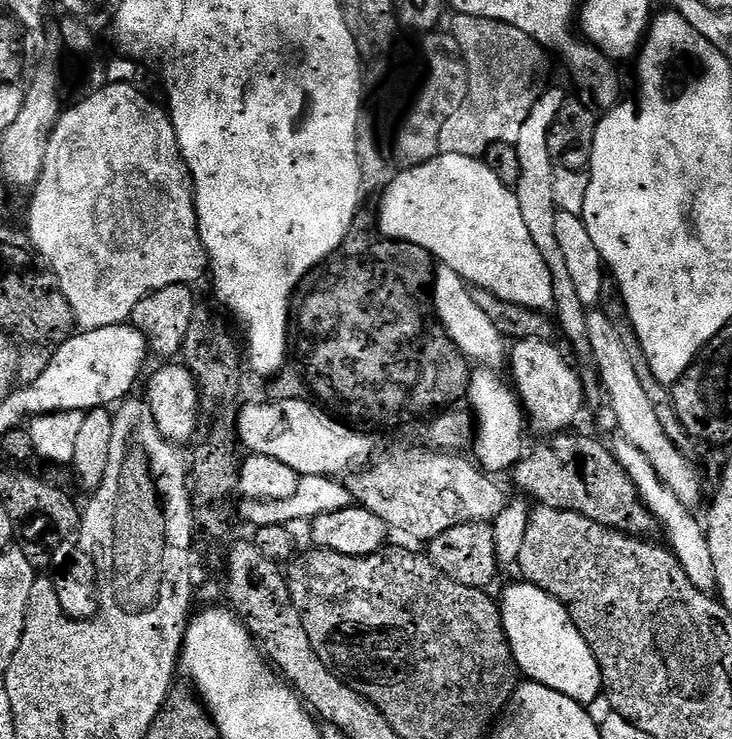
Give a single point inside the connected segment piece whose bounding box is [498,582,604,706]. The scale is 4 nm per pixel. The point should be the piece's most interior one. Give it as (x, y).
(547, 646)

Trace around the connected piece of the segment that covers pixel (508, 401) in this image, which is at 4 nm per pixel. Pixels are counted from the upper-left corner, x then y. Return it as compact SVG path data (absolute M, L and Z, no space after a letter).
M492 370L473 371L472 381L468 384L467 403L474 413L474 449L476 460L481 464L483 471L488 474L496 472L507 473L515 468L521 456L526 451L524 444L524 428L526 432L526 416L522 406L508 388L499 380L497 373Z

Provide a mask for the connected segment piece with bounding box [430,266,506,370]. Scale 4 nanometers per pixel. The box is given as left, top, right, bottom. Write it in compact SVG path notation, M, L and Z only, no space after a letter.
M443 266L437 267L434 272L434 283L430 288L432 302L437 320L440 321L445 332L458 346L458 350L468 357L469 361L481 360L481 365L492 370L500 370L506 364L506 340L500 331L478 310L474 302L469 285L454 270Z

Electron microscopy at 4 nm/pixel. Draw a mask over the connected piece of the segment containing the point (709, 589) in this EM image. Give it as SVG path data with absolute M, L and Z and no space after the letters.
M617 439L617 444L614 444L614 453L616 461L624 467L624 472L634 482L634 486L640 495L640 501L643 502L656 517L656 523L668 535L667 543L670 545L671 551L674 553L678 563L686 570L686 574L690 578L690 582L694 582L694 586L698 586L698 590L712 594L716 592L716 575L714 574L714 558L710 558L710 546L708 545L708 534L703 523L700 524L691 516L689 507L682 502L678 502L675 494L661 482L658 474L654 470L654 466L650 466L650 458L646 458L646 454L642 454L642 450L638 450L638 446L634 446L626 439Z

